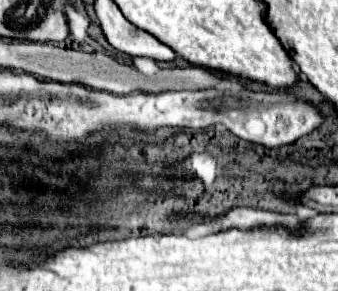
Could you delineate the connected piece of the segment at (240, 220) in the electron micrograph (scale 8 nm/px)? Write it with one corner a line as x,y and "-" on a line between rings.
236,207
214,221
206,221
206,225
214,231
224,229
224,227
252,227
252,225
254,227
258,227
258,225
270,227
274,223
286,223
286,227
294,227
294,223
298,223
298,217
296,215
276,215
270,211
262,211
262,209

